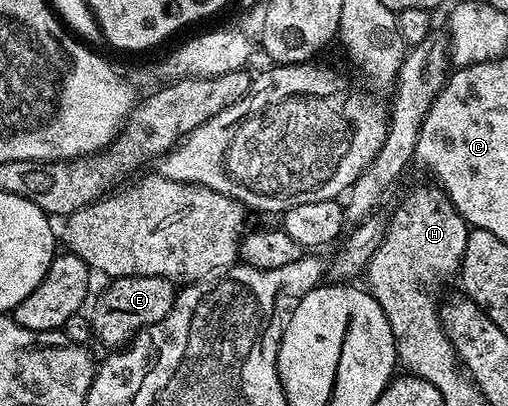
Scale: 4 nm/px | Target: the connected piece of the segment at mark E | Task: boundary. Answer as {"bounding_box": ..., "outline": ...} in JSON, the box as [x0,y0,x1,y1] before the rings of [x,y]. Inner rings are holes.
{"bounding_box":[90,275,178,349],"outline":[[[127,275],[121,279],[112,279],[109,287],[91,304],[90,331],[108,346],[119,349],[131,344],[136,334],[144,327],[154,325],[170,313],[178,294],[177,284],[166,277],[146,277],[145,275]]]}

